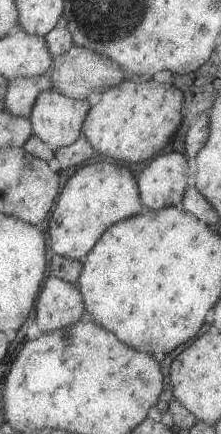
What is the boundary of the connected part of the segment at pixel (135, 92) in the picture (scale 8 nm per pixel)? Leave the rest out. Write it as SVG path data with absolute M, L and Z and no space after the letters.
M150 78L123 80L106 90L102 99L90 109L83 124L83 135L98 152L117 161L149 161L174 140L182 126L184 108L185 97L173 84L160 84Z

